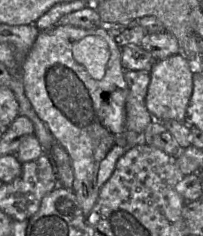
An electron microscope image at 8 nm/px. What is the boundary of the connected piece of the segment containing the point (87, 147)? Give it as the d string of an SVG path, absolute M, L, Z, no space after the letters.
M54 26L38 34L19 67L27 98L71 158L73 191L85 219L119 158L134 146L144 144L144 135L127 131L125 127L128 86L121 51L107 26L94 30Z

